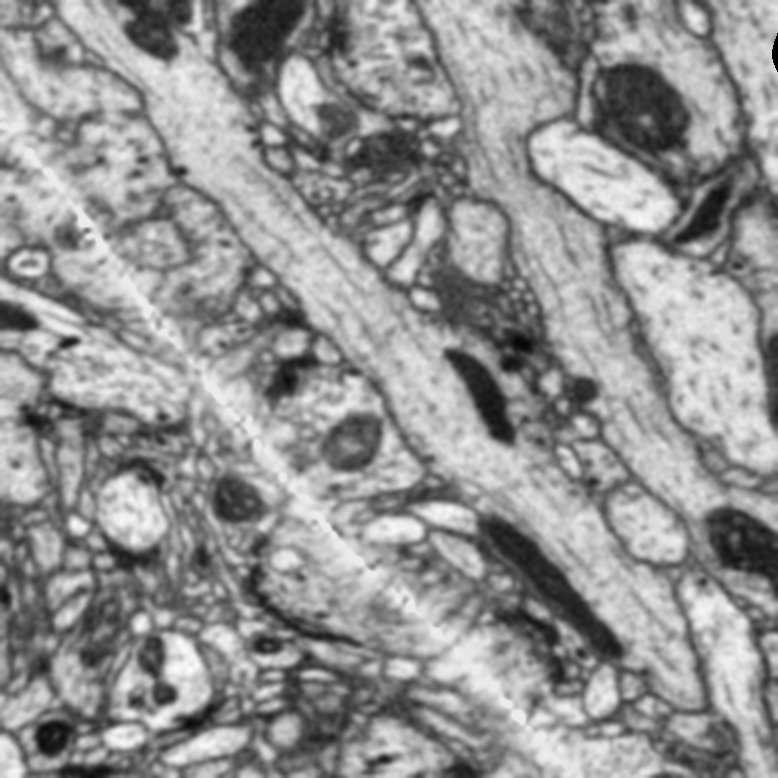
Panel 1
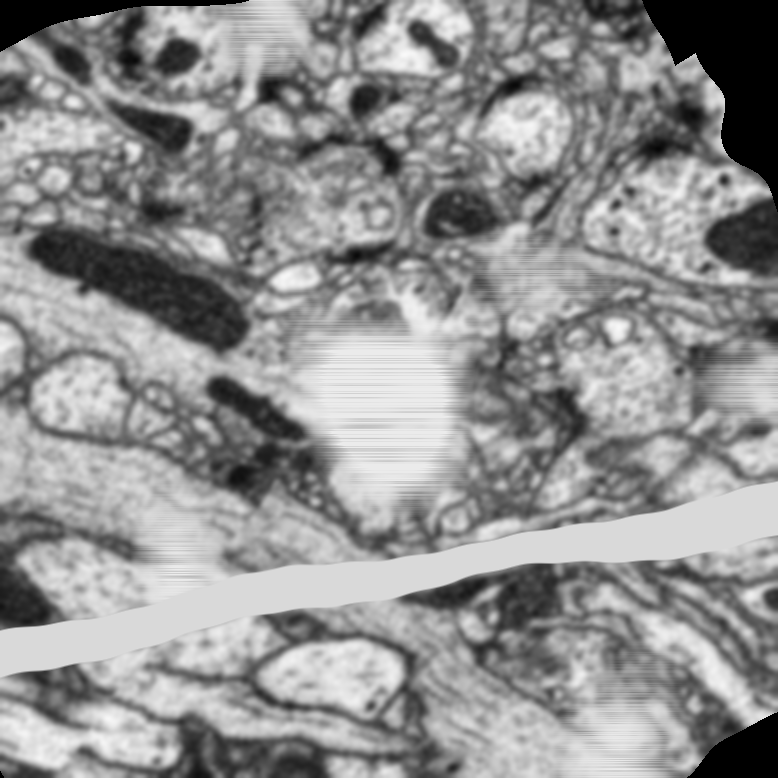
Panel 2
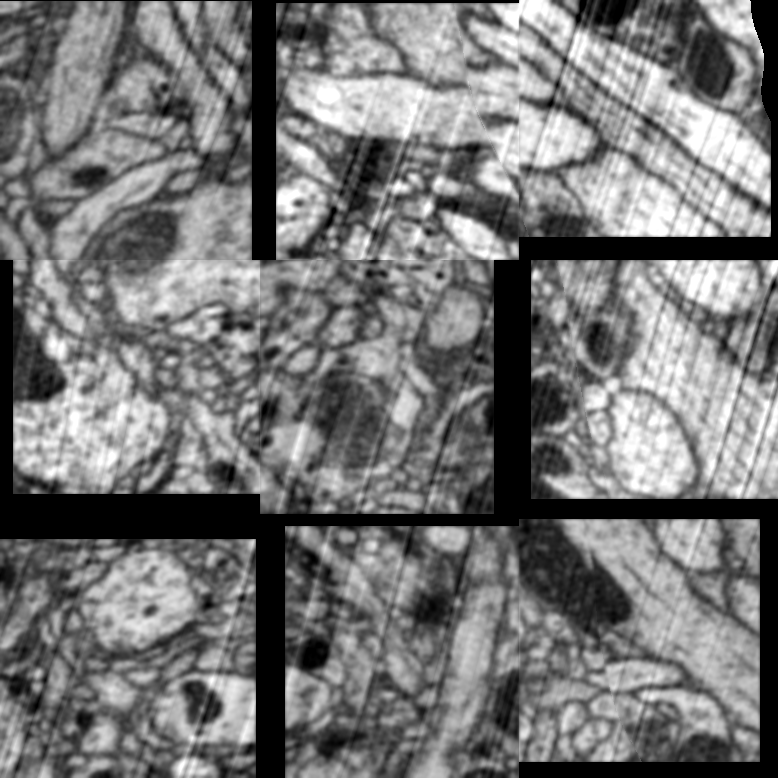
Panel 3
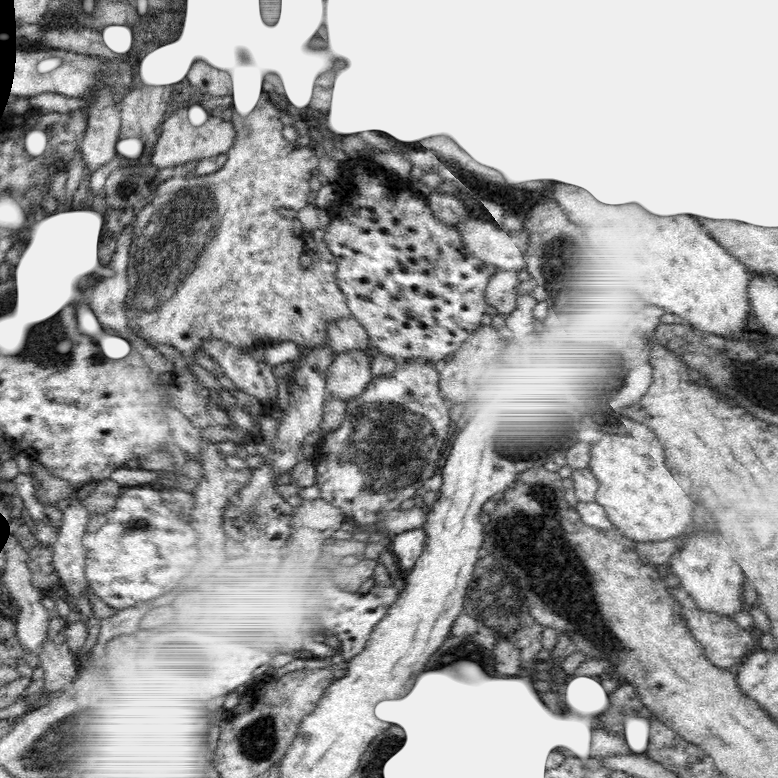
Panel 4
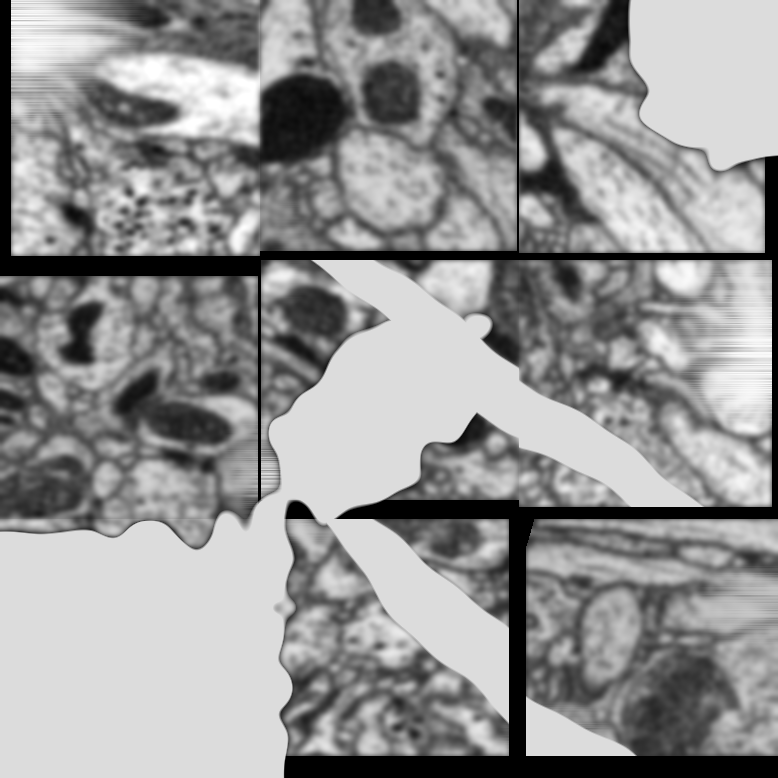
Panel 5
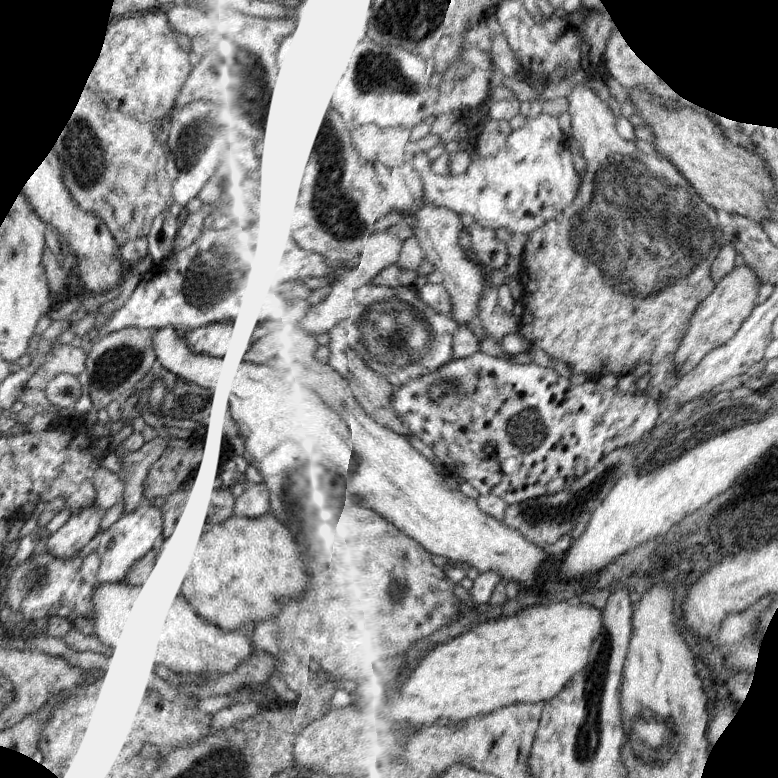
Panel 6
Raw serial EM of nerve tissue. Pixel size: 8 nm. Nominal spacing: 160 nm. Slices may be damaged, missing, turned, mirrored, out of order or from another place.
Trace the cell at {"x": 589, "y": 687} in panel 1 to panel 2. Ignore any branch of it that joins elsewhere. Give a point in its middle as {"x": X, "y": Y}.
{"x": 55, "y": 179}

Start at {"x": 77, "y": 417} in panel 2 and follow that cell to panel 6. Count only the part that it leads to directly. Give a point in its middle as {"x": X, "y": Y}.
{"x": 242, "y": 567}

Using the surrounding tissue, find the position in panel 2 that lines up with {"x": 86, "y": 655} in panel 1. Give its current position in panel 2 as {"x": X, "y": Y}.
{"x": 508, "y": 22}

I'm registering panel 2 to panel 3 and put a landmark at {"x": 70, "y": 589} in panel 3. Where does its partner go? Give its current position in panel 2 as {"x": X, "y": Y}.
{"x": 595, "y": 125}

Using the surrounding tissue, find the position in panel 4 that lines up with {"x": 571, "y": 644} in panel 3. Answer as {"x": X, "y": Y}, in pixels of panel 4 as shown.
{"x": 565, "y": 669}

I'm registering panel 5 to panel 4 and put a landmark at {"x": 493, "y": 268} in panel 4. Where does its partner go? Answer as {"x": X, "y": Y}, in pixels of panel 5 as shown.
{"x": 247, "y": 213}

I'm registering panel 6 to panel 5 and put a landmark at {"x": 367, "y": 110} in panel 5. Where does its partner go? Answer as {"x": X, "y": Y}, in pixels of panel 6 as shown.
{"x": 308, "y": 584}

